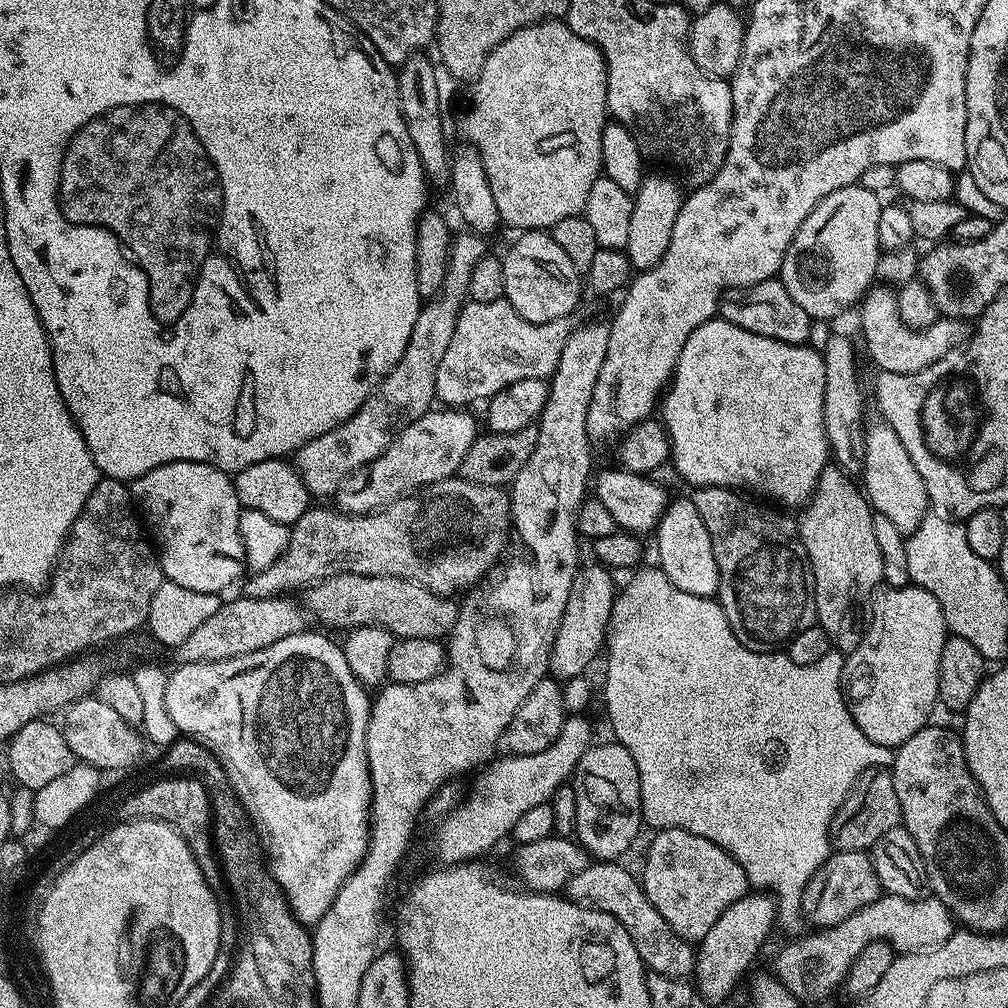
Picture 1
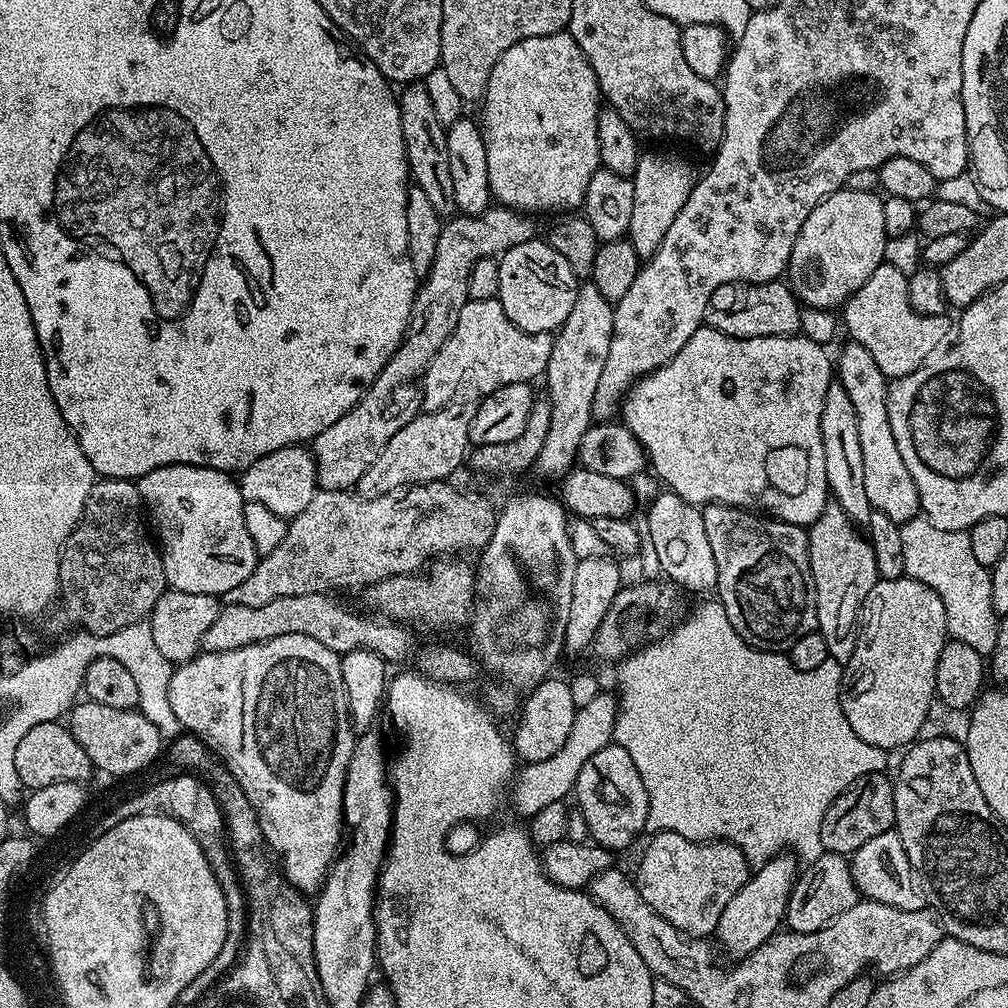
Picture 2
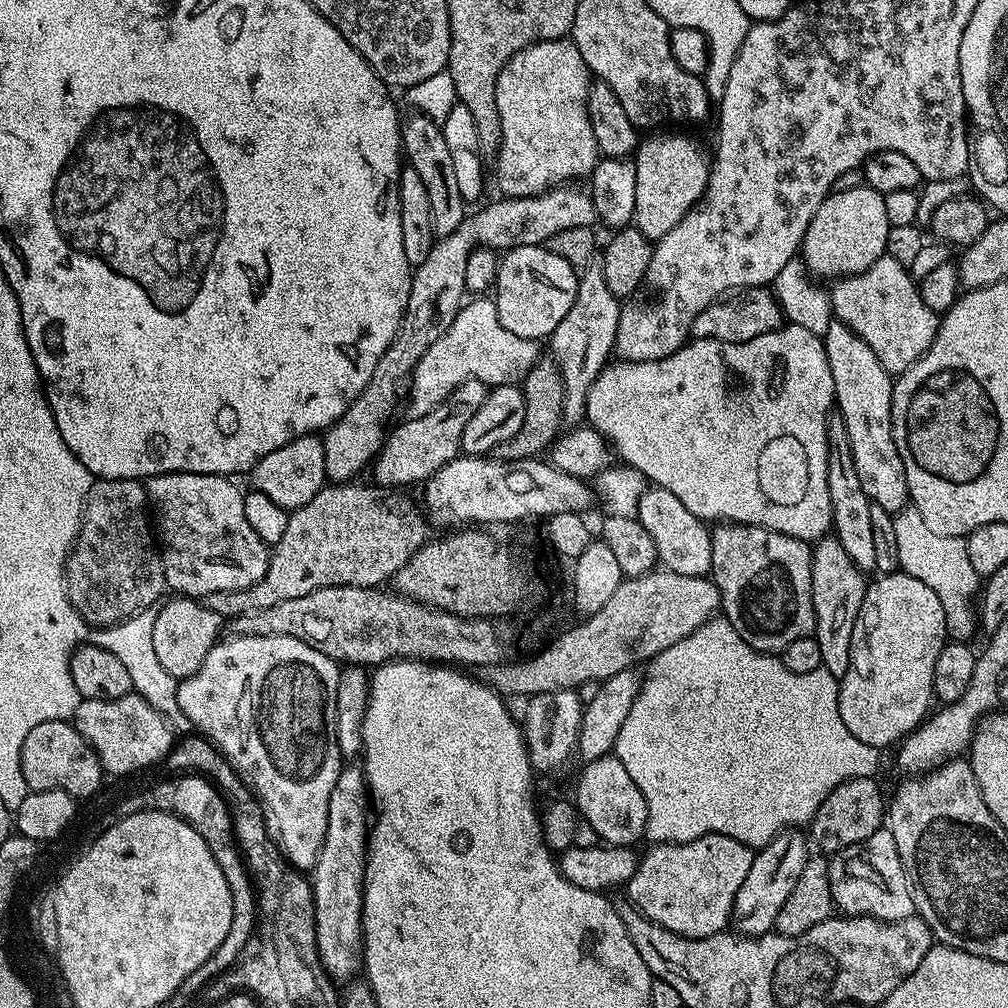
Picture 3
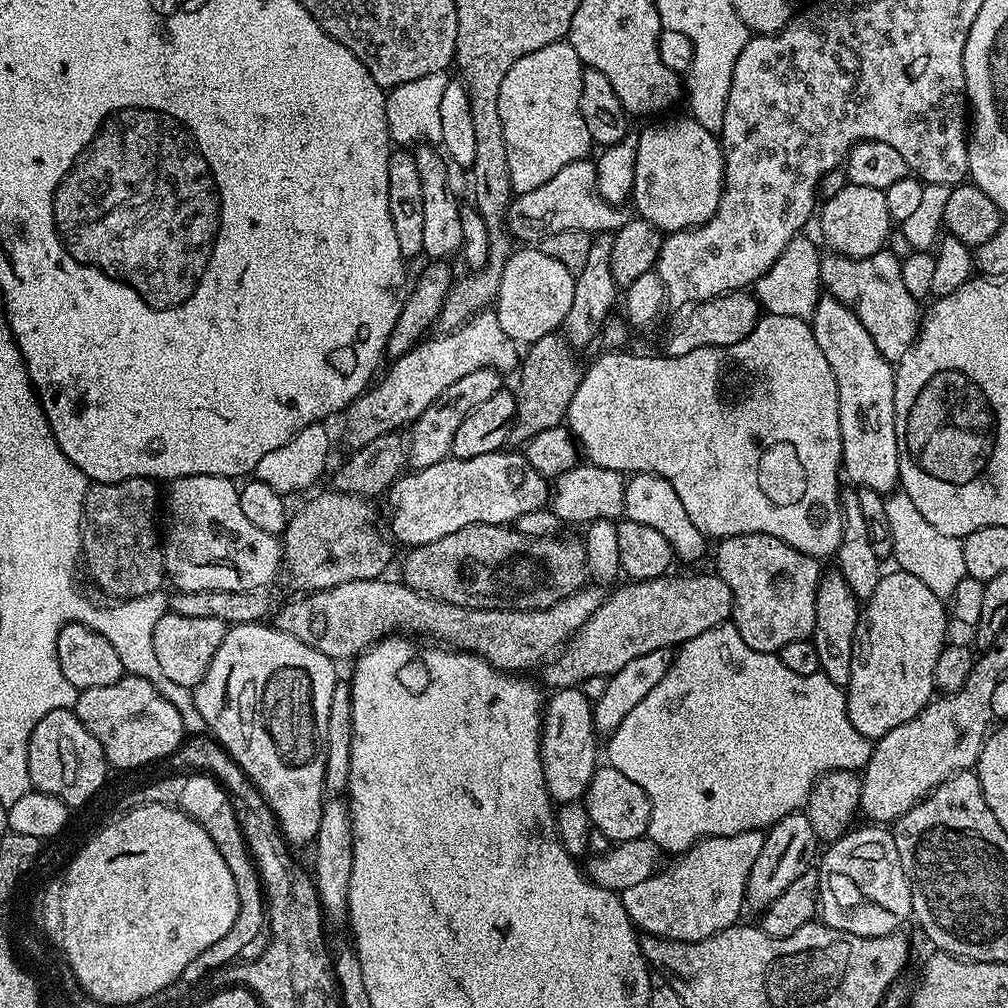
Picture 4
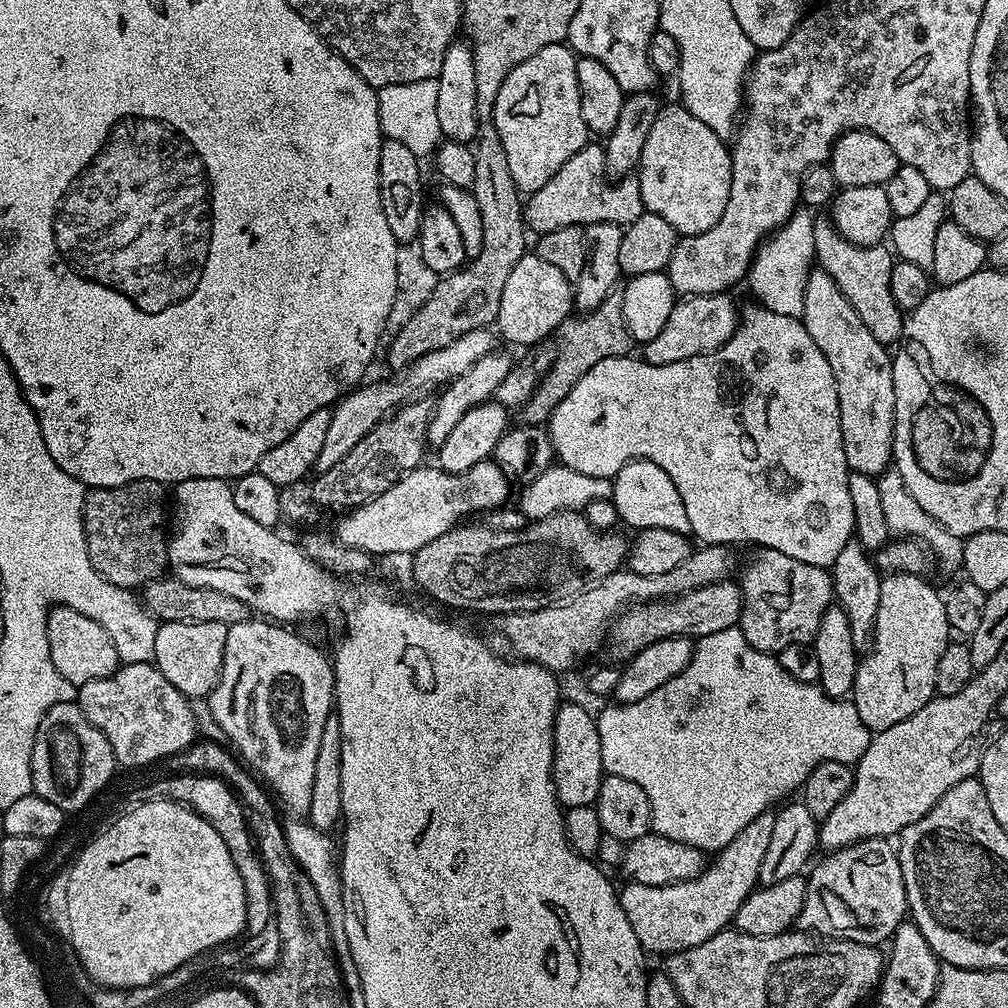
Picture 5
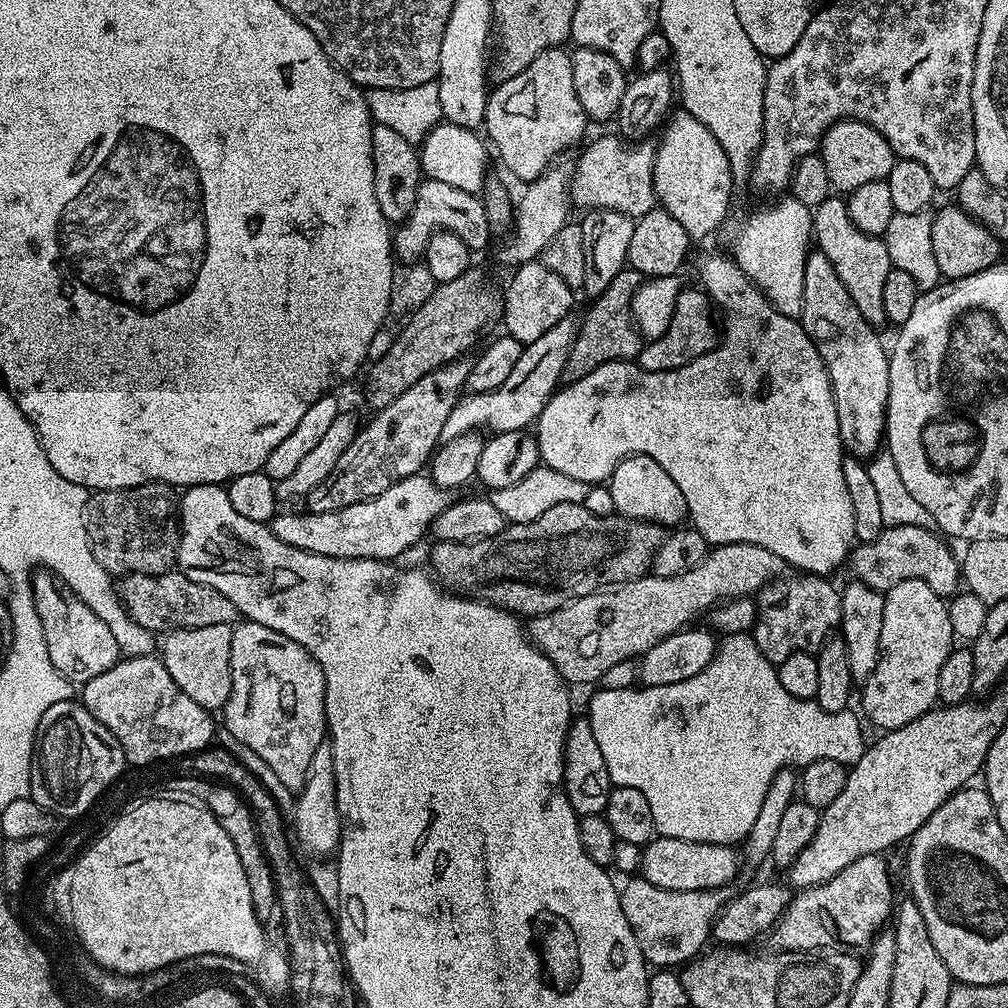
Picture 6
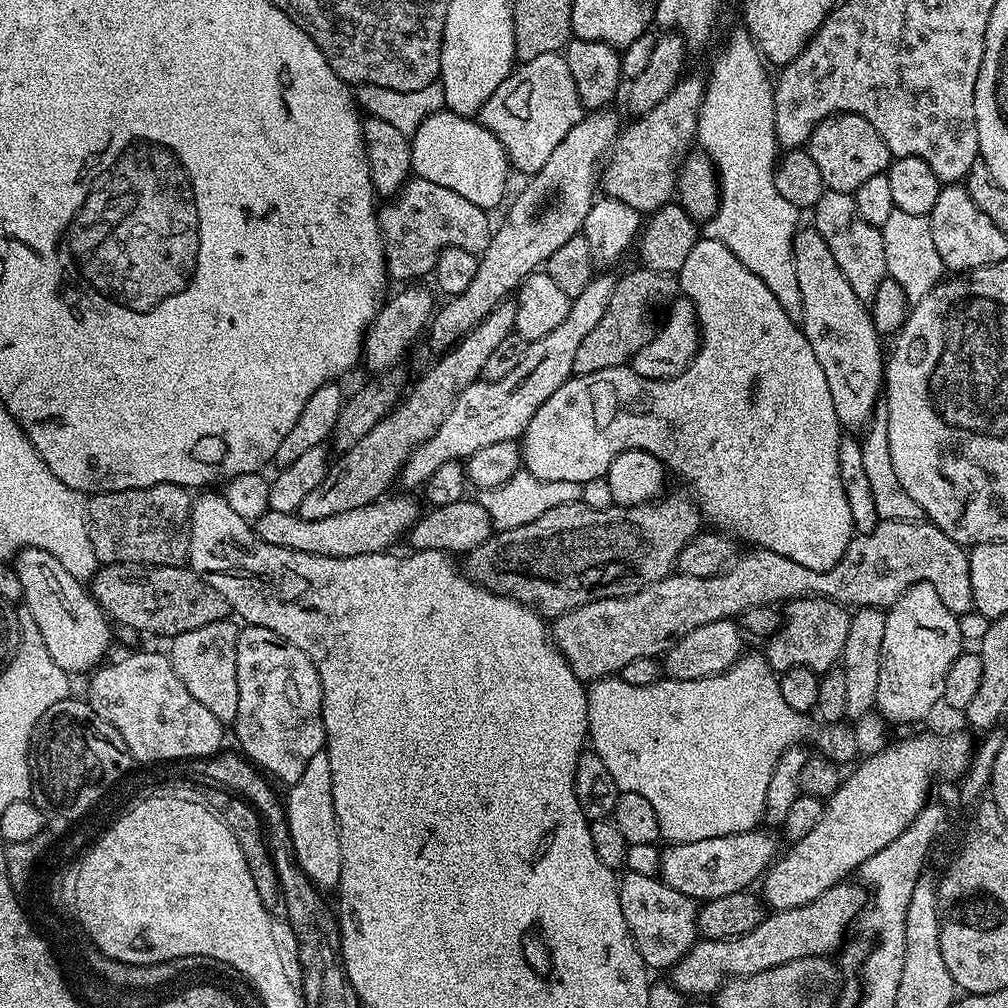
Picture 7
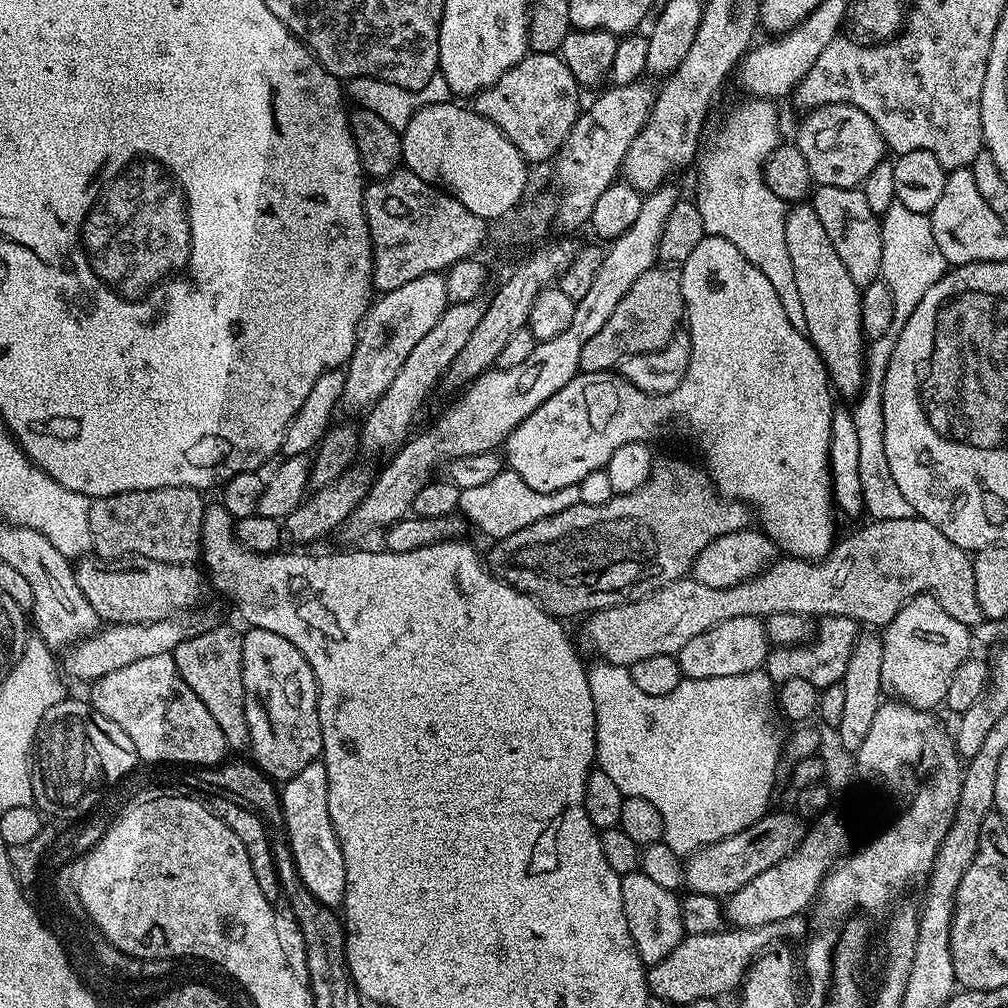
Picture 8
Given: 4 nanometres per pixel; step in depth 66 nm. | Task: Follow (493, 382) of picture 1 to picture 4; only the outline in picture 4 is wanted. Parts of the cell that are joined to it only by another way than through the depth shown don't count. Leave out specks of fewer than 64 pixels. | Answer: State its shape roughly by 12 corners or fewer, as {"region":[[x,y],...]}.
{"region":[[495,311],[391,361],[342,413],[353,449],[418,419],[458,378],[522,352]]}

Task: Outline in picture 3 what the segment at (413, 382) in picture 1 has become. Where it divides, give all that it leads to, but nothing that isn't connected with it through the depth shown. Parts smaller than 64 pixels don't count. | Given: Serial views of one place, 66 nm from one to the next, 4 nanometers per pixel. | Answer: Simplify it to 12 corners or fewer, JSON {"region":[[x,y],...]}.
{"region":[[571,183],[465,215],[415,265],[372,381],[323,433],[326,474],[379,455],[387,412],[448,332],[475,248],[547,245],[597,223]]}

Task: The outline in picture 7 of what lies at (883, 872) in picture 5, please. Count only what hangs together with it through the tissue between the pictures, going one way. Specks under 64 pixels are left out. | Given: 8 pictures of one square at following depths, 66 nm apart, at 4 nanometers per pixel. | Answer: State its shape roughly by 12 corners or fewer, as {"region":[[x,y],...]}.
{"region":[[838,883],[752,932],[697,939],[672,965],[685,997],[841,947],[869,903]]}

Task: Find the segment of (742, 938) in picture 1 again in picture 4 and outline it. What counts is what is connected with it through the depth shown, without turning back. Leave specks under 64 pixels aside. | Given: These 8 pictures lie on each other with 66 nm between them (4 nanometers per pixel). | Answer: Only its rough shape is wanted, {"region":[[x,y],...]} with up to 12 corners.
{"region":[[803,811],[764,832],[744,899],[763,910],[817,859]]}

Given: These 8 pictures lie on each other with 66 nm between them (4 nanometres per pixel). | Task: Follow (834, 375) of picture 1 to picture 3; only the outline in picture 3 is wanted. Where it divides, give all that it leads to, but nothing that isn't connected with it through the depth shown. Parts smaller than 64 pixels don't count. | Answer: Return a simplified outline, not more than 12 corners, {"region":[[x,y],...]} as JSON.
{"region":[[828,417],[832,528],[868,574],[874,562],[870,506],[844,419]]}

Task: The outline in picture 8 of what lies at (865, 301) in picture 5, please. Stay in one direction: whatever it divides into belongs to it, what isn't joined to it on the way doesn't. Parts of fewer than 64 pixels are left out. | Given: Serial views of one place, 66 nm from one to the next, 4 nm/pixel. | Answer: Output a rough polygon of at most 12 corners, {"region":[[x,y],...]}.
{"region":[[860,188],[810,203],[857,288],[881,279],[881,217]]}

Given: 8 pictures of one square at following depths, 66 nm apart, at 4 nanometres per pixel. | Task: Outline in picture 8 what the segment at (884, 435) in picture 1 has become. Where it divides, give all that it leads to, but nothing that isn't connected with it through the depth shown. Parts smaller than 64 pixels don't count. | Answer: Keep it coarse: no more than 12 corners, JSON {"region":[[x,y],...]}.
{"region":[[811,203],[787,209],[803,331],[829,381],[864,389],[860,293]]}

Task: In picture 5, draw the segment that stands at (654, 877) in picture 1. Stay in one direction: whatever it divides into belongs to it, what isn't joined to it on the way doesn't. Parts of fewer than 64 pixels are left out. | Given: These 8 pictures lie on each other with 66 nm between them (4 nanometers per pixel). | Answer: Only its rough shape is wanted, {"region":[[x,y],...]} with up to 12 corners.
{"region":[[776,812],[758,814],[693,880],[625,883],[645,953],[698,946],[760,884]]}

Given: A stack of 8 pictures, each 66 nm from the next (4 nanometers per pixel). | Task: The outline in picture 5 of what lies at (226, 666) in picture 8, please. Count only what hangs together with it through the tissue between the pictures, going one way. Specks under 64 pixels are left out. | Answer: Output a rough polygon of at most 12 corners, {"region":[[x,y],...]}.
{"region":[[163,621],[156,669],[184,696],[207,698],[228,625]]}

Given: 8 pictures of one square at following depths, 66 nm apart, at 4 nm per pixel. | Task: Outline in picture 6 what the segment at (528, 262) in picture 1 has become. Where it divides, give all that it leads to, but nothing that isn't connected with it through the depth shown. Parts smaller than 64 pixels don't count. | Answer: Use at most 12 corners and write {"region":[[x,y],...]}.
{"region":[[539,262],[519,265],[502,328],[526,345],[573,311],[574,292]]}

